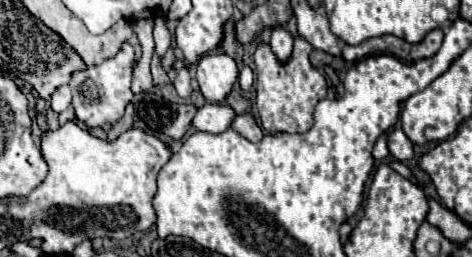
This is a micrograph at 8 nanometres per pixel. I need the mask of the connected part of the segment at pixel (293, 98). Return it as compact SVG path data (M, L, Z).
M297 38L291 60L281 64L271 52L269 44L259 44L255 52L255 74L257 74L257 110L263 122L263 128L269 132L297 132L303 134L313 126L313 108L325 98L327 82L325 78L311 66L309 54L313 46Z

